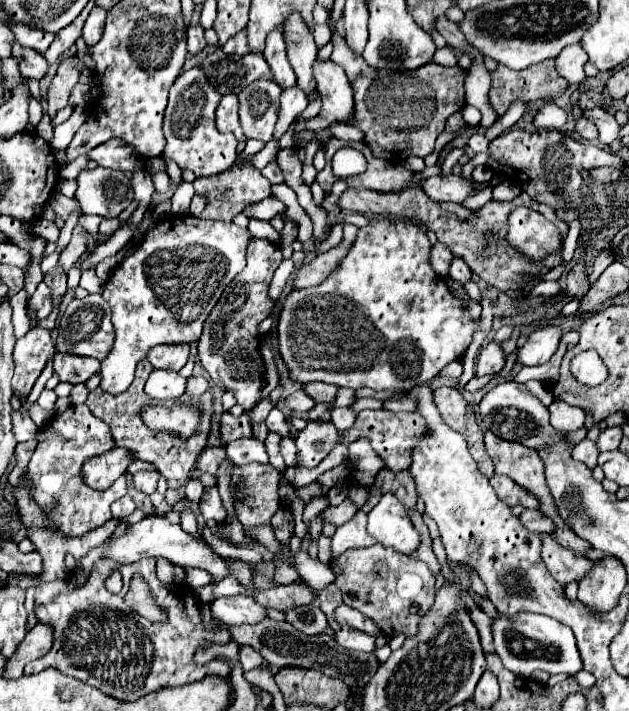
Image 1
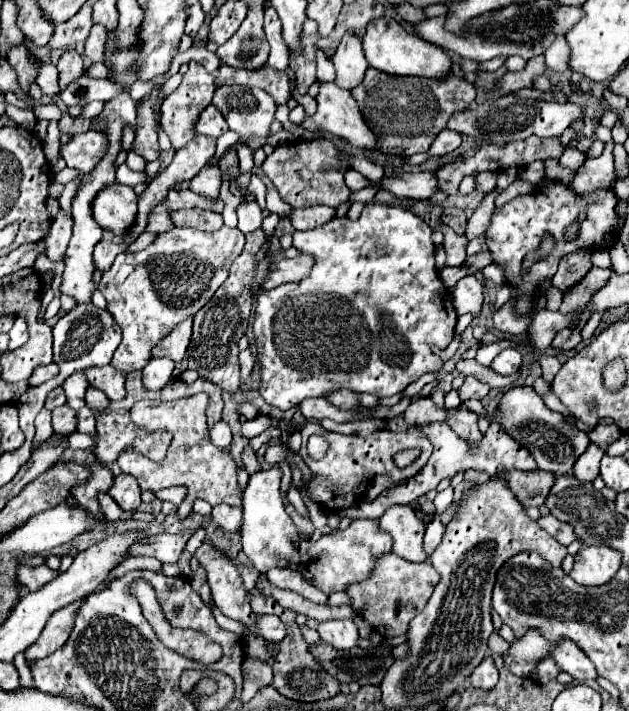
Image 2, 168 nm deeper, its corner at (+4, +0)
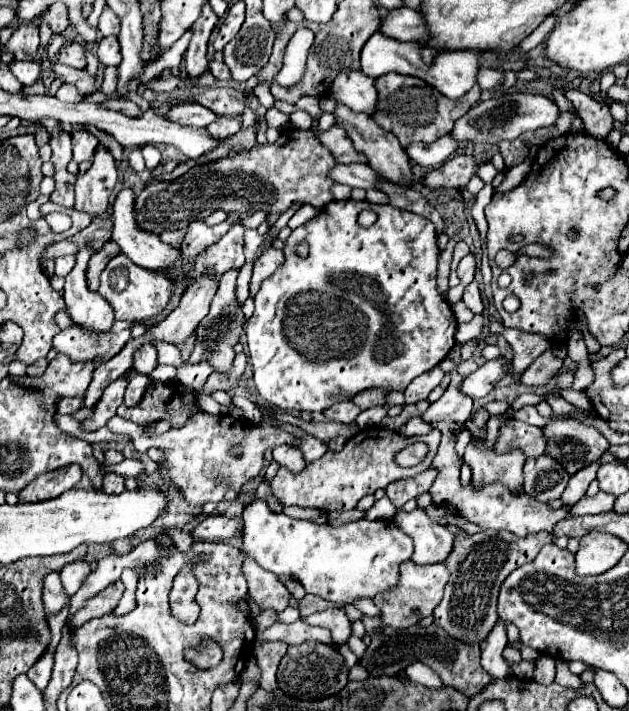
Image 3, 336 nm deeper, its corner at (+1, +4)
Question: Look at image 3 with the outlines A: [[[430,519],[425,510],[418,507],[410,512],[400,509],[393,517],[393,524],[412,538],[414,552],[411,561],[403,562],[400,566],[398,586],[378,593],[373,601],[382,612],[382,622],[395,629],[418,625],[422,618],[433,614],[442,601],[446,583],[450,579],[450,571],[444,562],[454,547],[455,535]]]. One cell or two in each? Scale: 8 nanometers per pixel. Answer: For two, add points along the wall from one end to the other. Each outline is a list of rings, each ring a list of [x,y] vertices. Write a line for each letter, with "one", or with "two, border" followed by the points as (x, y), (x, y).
A: two, border (411, 561), (419, 564), (443, 563)

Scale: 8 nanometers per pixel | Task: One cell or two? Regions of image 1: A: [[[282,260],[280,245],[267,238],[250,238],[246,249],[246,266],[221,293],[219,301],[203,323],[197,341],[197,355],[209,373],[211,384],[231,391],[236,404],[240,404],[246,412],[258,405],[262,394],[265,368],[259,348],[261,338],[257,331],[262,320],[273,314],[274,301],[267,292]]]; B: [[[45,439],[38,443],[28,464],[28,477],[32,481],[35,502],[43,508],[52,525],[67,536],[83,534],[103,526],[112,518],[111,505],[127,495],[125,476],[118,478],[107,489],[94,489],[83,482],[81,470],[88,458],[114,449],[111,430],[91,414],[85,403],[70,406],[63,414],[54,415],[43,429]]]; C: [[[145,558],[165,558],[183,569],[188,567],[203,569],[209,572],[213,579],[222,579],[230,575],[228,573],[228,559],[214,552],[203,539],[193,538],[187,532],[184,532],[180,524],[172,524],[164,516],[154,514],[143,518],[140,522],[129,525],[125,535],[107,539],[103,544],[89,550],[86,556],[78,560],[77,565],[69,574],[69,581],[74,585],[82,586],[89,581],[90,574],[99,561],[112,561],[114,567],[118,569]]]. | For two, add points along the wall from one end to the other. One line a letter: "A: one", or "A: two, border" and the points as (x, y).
A: one
B: one
C: one

